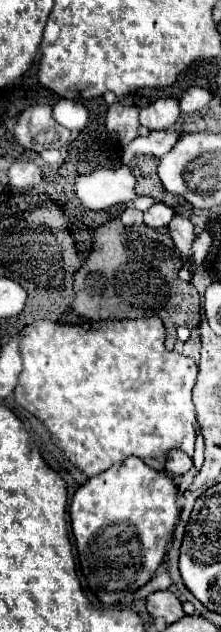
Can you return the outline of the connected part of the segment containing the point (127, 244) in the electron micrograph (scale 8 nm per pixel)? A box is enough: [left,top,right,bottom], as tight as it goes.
[74,219,200,349]

